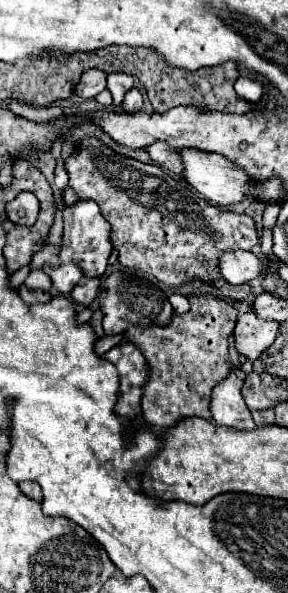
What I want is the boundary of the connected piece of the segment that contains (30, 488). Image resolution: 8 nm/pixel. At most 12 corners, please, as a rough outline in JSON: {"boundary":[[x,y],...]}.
{"boundary":[[20,482],[28,498],[42,502],[42,490],[36,482]]}

